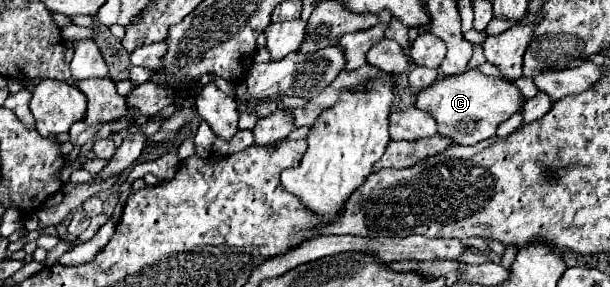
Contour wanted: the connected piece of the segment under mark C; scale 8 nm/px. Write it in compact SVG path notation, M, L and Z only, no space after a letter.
M467 70L461 76L447 76L429 88L423 88L415 96L415 108L429 112L437 120L437 134L449 136L455 144L477 144L485 138L495 136L495 130L505 122L513 112L519 112L525 100L519 96L515 84L485 76L479 70Z

